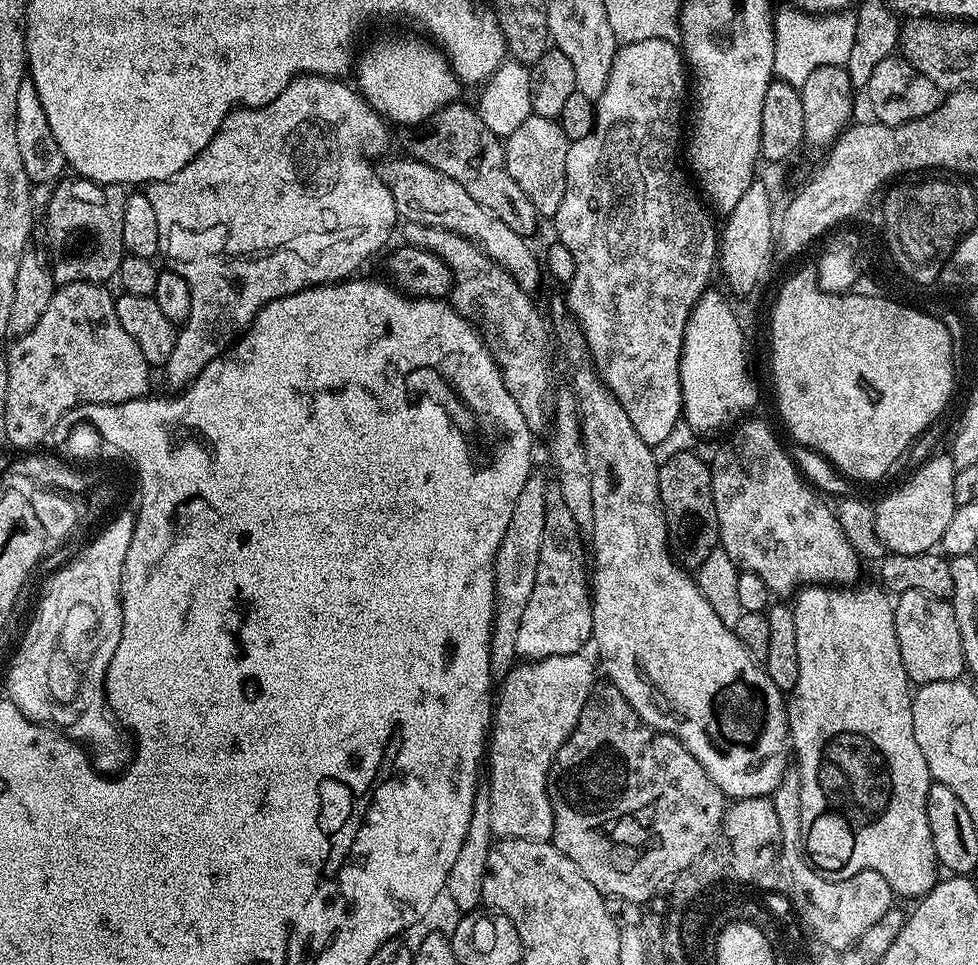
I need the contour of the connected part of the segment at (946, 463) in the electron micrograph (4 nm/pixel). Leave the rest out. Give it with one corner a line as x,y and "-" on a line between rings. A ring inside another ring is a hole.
951,455
932,456
901,488
884,496
875,505
878,538
889,553
918,554
931,552
939,545
950,518
958,507
954,498
954,478
958,469

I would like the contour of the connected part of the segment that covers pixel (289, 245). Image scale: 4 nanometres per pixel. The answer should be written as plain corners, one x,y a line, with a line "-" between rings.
302,76
289,82
286,90
261,108
237,107
229,112
222,126
210,138
210,142
182,170
165,180
154,180
147,185
146,195
150,198
150,206
158,222
159,255
168,259
167,267
182,278
186,278
186,286
190,286
190,314
176,333
174,354
170,354
166,365
168,380
183,390
196,379
198,374
212,360
218,359
228,351
230,345
241,334
248,331
252,320
267,304
283,296
301,292
304,288
315,288
321,284
343,282
353,275
352,272
363,260
368,260
388,240
392,227
398,224
396,206
392,197
389,181
376,173
376,168
364,157
364,152
380,152
387,142
389,125
380,113
373,110
355,87
347,88
340,78
326,76

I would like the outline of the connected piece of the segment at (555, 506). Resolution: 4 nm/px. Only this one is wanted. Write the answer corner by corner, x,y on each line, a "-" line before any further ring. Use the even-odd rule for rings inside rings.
549,490
546,494
546,530
542,534
542,550
538,554
538,578
534,578
534,594
530,594
530,602
526,602
526,610
522,614
522,626
518,626
518,646
516,647
516,655
521,661
531,662
533,660
545,660
547,656
565,656
566,654
572,654
574,652
580,652
583,649
584,643
589,643
592,640
592,597
590,595
590,560
584,557
584,544
586,548
586,540
582,535
577,522
574,520
574,514
570,514
570,509
566,504
566,498
563,497
563,494
559,490

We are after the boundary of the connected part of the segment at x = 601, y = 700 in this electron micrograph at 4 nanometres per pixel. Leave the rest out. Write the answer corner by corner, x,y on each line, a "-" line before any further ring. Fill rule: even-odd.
602,684
593,687
576,729
548,771
548,797
554,814
551,843
569,856
605,897
617,896
625,902
630,896
644,899
664,876
684,867
704,848
717,824
725,819
726,797
681,740
650,727
613,684

